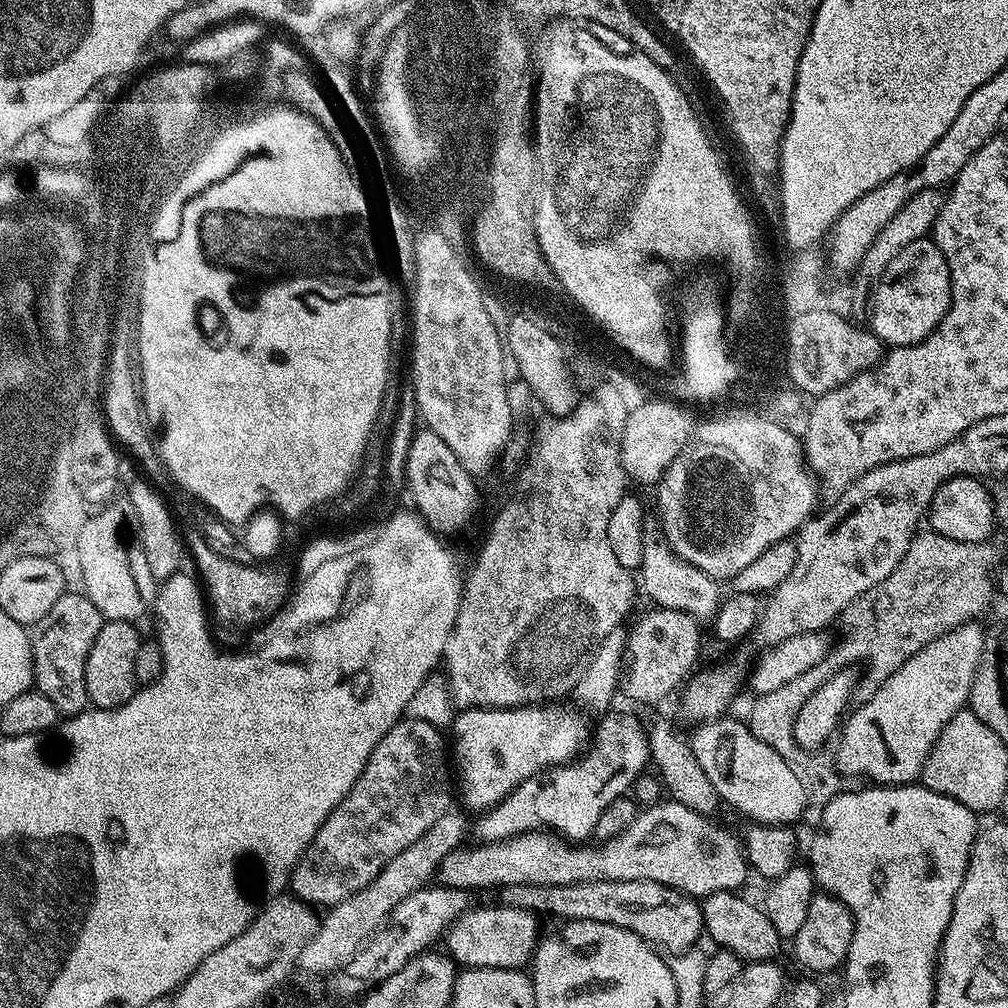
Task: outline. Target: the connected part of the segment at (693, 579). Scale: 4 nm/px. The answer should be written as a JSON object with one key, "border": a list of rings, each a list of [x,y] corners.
{"border":[[[645,539],[644,549],[641,550],[642,566],[638,570],[638,588],[653,601],[653,605],[670,610],[682,610],[700,622],[708,622],[715,617],[716,609],[722,603],[720,596],[721,585],[713,577],[706,575],[698,566],[678,558],[670,550],[670,546],[662,539]]]}

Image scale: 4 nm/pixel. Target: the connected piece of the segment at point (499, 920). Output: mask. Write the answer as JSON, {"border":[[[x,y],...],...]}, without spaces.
{"border":[[[476,908],[459,916],[446,933],[447,955],[464,968],[523,969],[531,961],[541,939],[537,913],[522,908]]]}

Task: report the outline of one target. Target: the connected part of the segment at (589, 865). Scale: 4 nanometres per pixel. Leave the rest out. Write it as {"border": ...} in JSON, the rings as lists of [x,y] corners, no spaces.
{"border":[[[671,798],[661,799],[659,802],[647,805],[637,811],[634,822],[626,826],[614,838],[603,842],[567,842],[561,837],[546,830],[523,832],[511,836],[509,840],[494,840],[480,842],[477,848],[461,846],[456,851],[446,854],[440,863],[438,880],[445,888],[493,888],[499,889],[506,884],[552,884],[566,886],[567,884],[589,884],[595,880],[621,880],[634,882],[635,880],[649,880],[665,884],[670,888],[677,888],[688,897],[703,898],[715,892],[736,892],[744,884],[744,879],[750,875],[750,865],[745,859],[745,851],[741,841],[736,840],[724,828],[719,828],[703,812],[695,812],[682,802]]]}

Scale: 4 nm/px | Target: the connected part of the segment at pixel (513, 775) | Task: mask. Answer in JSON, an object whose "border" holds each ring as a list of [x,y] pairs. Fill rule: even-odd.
{"border":[[[548,702],[544,705],[528,705],[526,707],[518,708],[469,708],[459,711],[450,728],[450,733],[454,738],[454,746],[452,745],[452,766],[454,769],[454,782],[460,797],[462,796],[463,802],[470,808],[478,810],[477,812],[485,811],[495,804],[499,804],[515,789],[521,782],[529,780],[530,777],[536,776],[540,772],[549,770],[550,768],[560,767],[563,764],[571,763],[579,755],[587,749],[591,741],[591,729],[586,724],[587,717],[580,713],[577,709],[570,709],[562,706],[558,702]]]}

